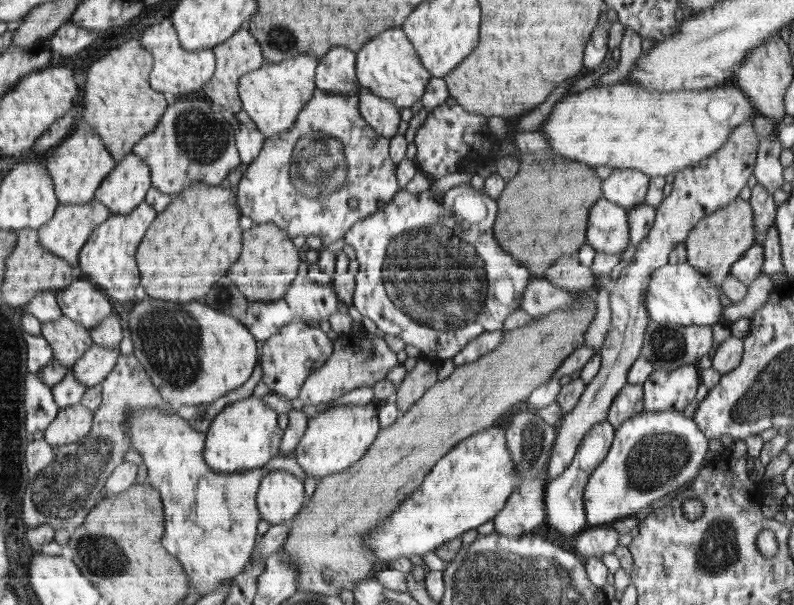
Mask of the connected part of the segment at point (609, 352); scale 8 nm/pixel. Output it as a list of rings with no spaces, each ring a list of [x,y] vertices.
[[[756,112],[746,123],[735,128],[729,142],[715,154],[676,173],[670,195],[664,197],[656,208],[655,221],[648,231],[648,236],[640,244],[635,245],[636,252],[634,252],[632,262],[622,268],[616,284],[609,286],[611,324],[602,349],[599,351],[601,367],[592,382],[583,389],[574,410],[566,414],[557,424],[557,437],[553,444],[548,467],[546,467],[545,479],[548,481],[558,478],[571,467],[584,435],[595,424],[607,420],[607,414],[615,396],[626,386],[628,371],[642,354],[646,330],[651,322],[645,304],[651,276],[660,267],[669,263],[671,253],[675,251],[679,243],[683,243],[687,239],[696,223],[708,218],[712,213],[726,208],[728,204],[734,203],[743,188],[747,186],[746,184],[752,176],[752,170],[755,170],[754,162],[758,158],[760,142],[756,134],[752,132],[754,116],[756,116]]]

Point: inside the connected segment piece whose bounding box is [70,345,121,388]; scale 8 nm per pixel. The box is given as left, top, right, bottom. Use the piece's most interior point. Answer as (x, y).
(96, 364)

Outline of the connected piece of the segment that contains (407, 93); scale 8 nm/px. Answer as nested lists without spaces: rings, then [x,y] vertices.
[[[392,28],[382,32],[368,44],[368,48],[360,50],[360,60],[356,63],[356,72],[359,75],[361,86],[392,101],[398,108],[410,108],[414,102],[423,98],[427,84],[433,77],[412,42],[408,41],[407,34],[400,28]]]

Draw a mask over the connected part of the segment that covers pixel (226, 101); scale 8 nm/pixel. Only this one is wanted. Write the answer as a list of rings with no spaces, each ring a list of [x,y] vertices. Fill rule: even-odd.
[[[244,28],[236,31],[226,43],[215,47],[213,52],[215,57],[218,58],[218,66],[215,68],[215,75],[203,87],[203,90],[212,103],[229,108],[233,114],[238,113],[242,110],[238,89],[240,77],[260,68],[260,64],[264,62],[264,58],[262,58],[263,50],[260,50],[256,38],[252,36],[249,29]]]

